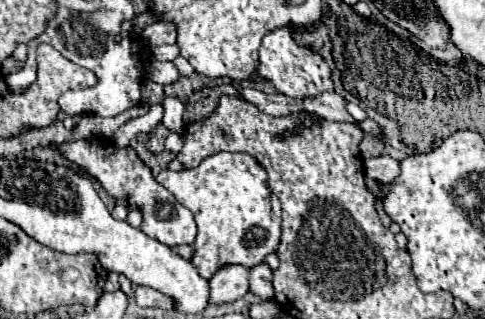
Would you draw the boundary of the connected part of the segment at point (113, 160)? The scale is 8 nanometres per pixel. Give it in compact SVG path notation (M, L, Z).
M94 139L94 141L74 141L74 143L60 145L58 151L62 151L70 161L78 163L84 171L88 171L92 177L96 177L110 195L114 195L118 199L128 199L128 205L140 207L144 213L144 221L142 221L140 229L148 237L152 237L168 247L194 243L196 223L194 223L192 213L184 205L180 205L176 201L176 197L152 177L150 169L140 161L140 157L134 153L134 149L114 147L114 143L110 139Z

